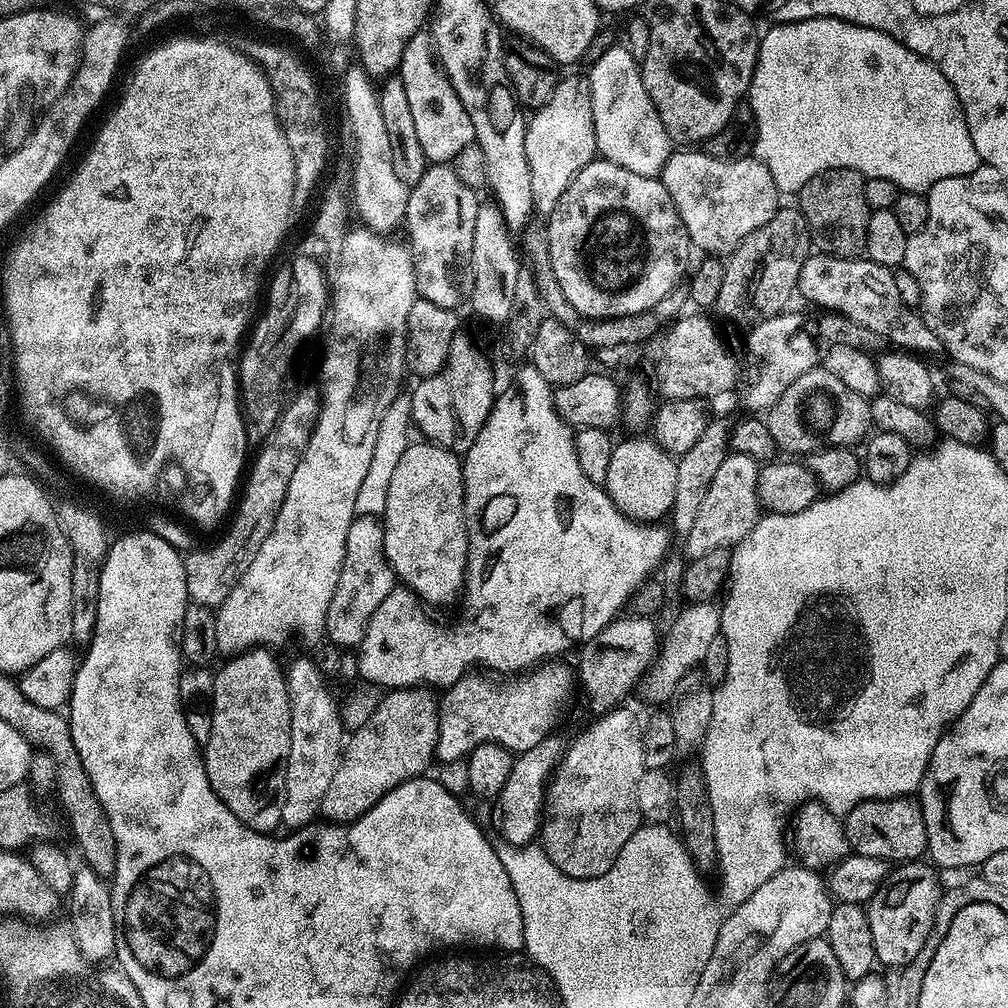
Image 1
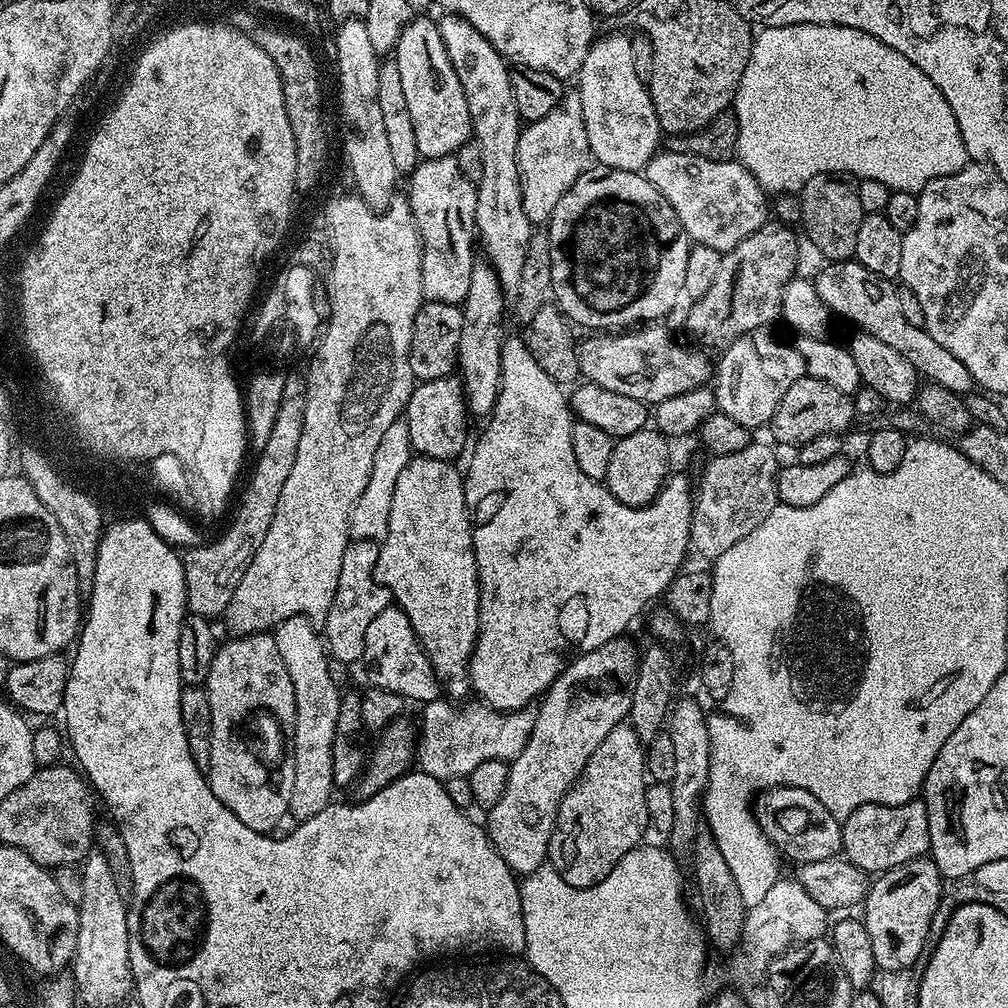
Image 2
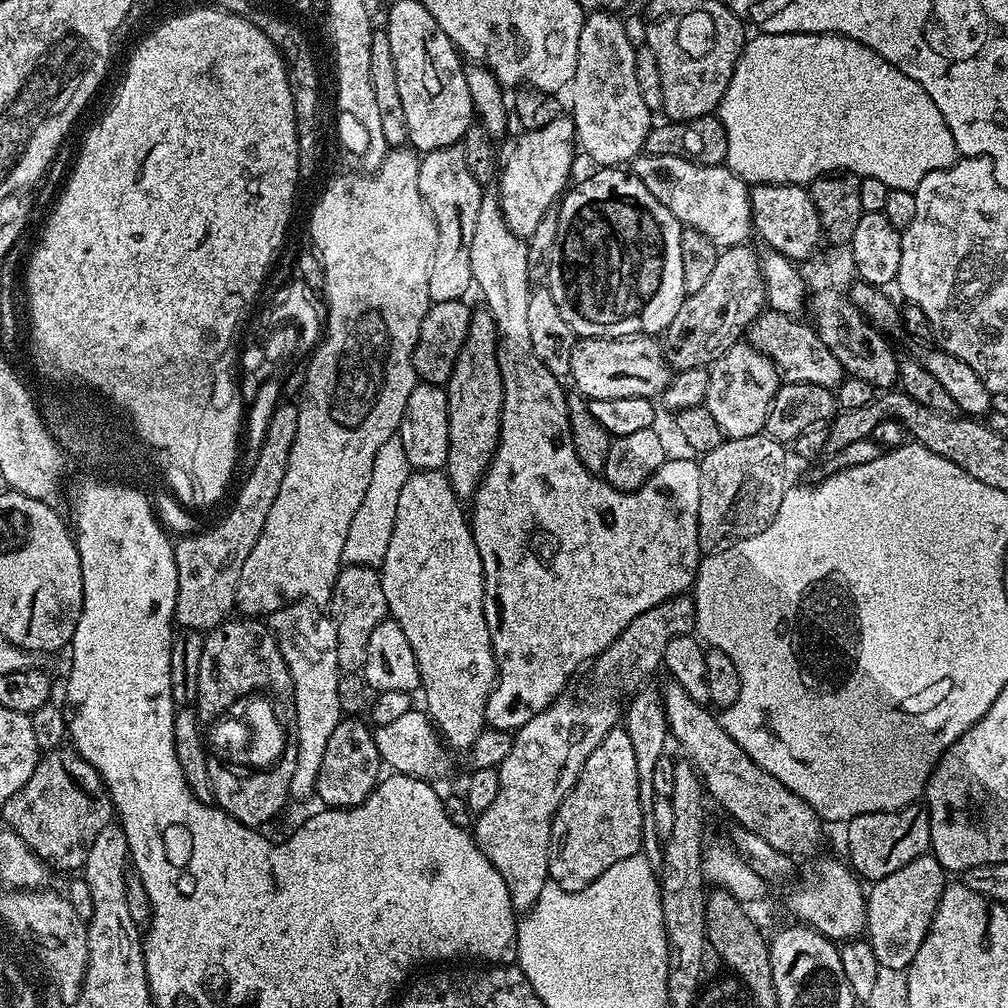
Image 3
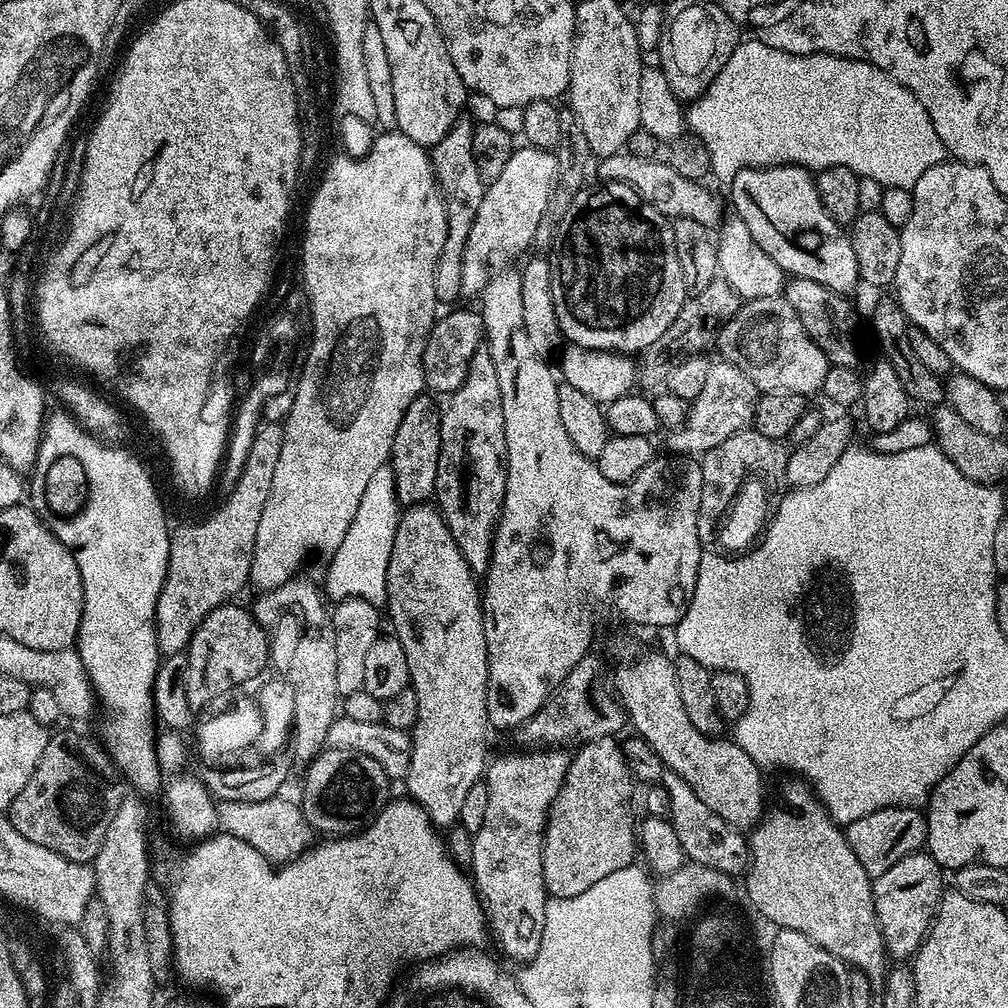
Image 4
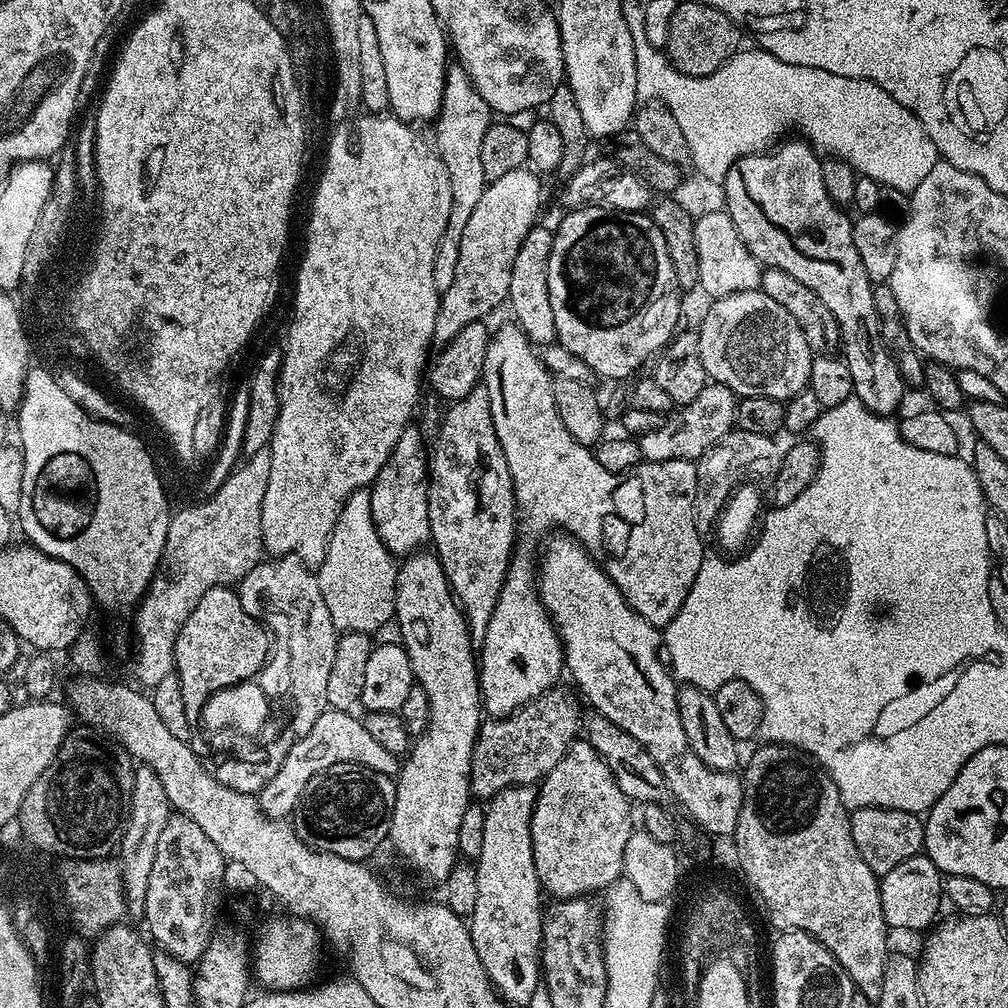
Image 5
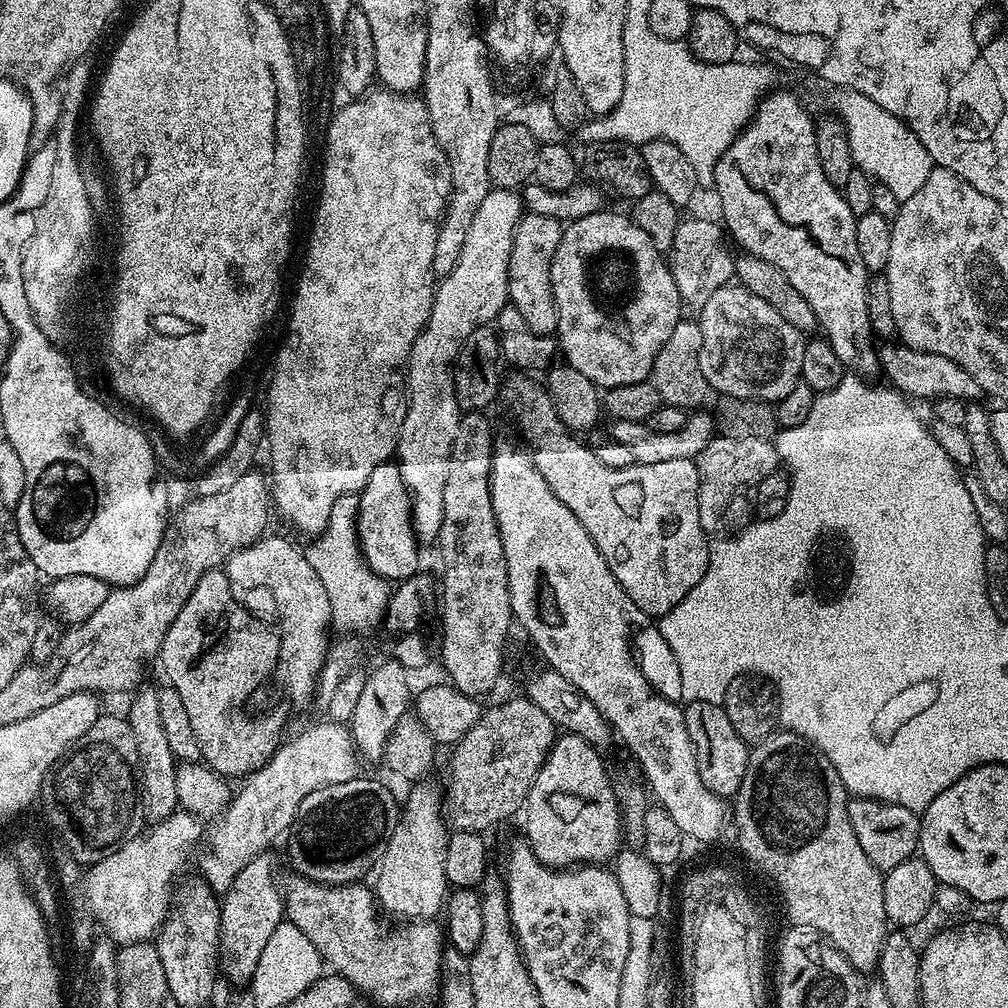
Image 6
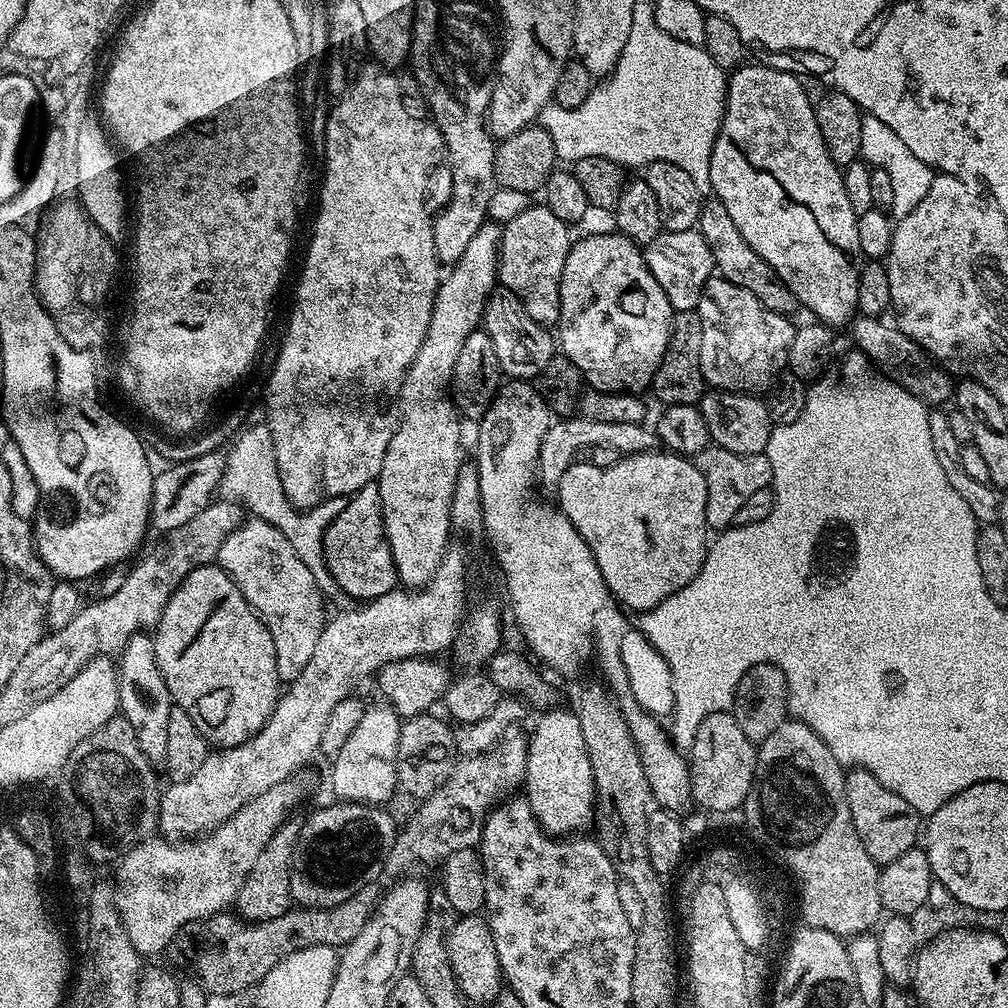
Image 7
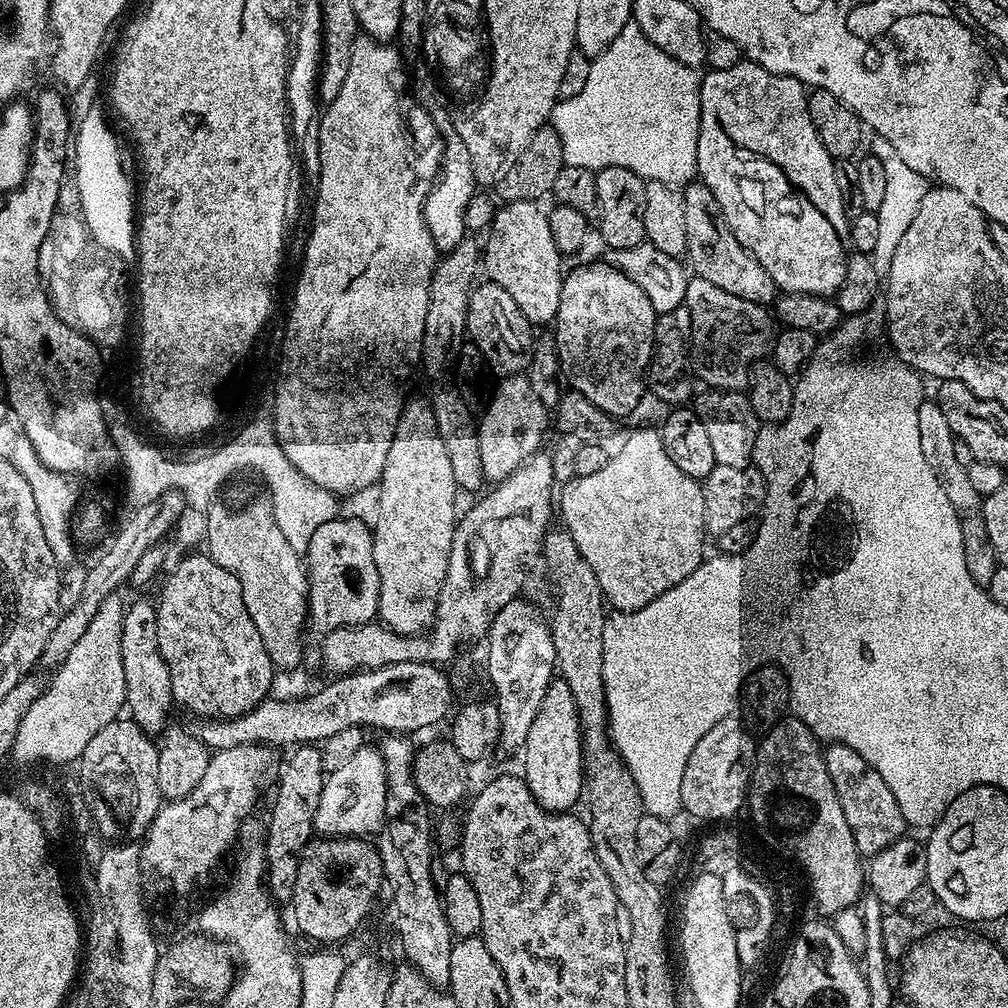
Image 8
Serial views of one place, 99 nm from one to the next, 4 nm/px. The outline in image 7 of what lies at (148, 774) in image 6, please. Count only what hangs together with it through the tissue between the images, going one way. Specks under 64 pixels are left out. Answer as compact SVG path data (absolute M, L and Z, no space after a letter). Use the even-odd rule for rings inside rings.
M137 634L130 638L118 660L120 677L119 711L134 726L138 734L138 746L149 765L160 766L166 758L166 730L168 729L172 695L162 678L162 670L156 661L156 642L151 635Z

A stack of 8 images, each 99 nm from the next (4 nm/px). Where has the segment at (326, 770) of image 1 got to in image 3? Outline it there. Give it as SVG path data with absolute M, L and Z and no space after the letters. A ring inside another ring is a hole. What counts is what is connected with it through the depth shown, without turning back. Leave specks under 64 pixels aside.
M313 603L302 605L288 604L285 609L281 609L278 616L286 622L276 626L282 658L286 658L286 666L290 670L292 686L290 697L296 703L296 720L294 719L294 731L298 734L298 750L296 760L293 762L290 775L287 777L290 782L290 797L296 802L305 802L317 795L316 783L319 778L319 770L322 768L322 758L325 757L326 746L329 745L330 734L334 733L334 728L338 726L342 719L342 711L338 700L338 684L341 678L340 667L338 666L338 634L332 625L331 615L324 616L319 607Z

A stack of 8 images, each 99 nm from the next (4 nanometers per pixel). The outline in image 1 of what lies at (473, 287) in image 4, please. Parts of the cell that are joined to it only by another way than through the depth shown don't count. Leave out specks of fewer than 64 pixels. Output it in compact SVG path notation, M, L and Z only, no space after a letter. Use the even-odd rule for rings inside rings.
M561 79L557 83L552 97L531 113L524 130L524 145L526 162L530 162L532 207L537 213L550 213L558 206L558 198L566 194L566 186L598 156L587 79Z

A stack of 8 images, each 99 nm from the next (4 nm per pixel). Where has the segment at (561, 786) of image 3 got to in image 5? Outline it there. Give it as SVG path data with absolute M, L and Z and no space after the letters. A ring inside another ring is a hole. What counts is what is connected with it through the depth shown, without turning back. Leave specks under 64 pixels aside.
M520 784L516 788L502 790L497 796L487 801L484 808L486 826L482 829L482 854L474 858L478 874L478 899L470 917L468 929L478 950L478 958L496 987L496 992L509 1005L531 1005L532 996L542 984L540 967L540 942L544 933L545 909L540 908L542 889L538 870L534 866L534 850L530 838L530 822L536 805L537 789L530 784Z

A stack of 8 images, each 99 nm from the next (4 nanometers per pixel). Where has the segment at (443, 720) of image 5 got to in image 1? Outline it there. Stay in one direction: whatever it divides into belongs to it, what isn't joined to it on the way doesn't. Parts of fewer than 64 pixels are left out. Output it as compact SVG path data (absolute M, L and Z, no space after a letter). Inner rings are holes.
M431 442L409 443L391 475L382 515L384 549L399 583L412 589L427 605L448 602L461 595L468 565L468 528L464 524L464 466L461 457Z

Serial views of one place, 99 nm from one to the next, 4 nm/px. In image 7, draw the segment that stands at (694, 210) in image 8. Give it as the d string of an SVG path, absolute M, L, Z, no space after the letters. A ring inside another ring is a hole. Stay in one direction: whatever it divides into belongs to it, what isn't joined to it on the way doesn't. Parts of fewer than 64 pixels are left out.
M712 202L712 205L705 207L698 217L698 230L704 235L704 241L708 243L708 249L712 252L712 262L715 271L723 279L734 282L734 286L742 286L750 290L759 300L769 308L771 312L778 312L781 316L791 317L792 311L798 308L796 295L788 289L788 285L780 283L775 278L767 280L764 276L773 275L772 267L755 252L738 234L738 226L730 222L726 210L719 202Z

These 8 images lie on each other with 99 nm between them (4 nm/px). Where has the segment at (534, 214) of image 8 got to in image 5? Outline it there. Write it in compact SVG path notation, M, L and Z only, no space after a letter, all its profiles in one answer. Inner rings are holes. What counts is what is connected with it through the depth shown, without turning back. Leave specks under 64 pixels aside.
M551 227L531 228L526 238L522 238L522 246L518 246L518 255L515 256L514 266L510 270L510 290L506 304L507 307L512 307L511 319L524 331L526 338L534 346L557 343L554 310L550 307L550 286L548 285L553 235Z

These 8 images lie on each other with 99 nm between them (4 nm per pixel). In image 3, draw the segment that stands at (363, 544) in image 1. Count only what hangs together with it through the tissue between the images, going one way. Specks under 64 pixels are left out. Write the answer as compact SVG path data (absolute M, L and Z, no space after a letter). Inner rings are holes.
M347 564L336 575L336 585L330 601L332 625L338 634L338 666L341 673L359 673L366 662L366 646L370 646L370 634L388 616L386 594L382 594L380 573L375 567L363 564Z

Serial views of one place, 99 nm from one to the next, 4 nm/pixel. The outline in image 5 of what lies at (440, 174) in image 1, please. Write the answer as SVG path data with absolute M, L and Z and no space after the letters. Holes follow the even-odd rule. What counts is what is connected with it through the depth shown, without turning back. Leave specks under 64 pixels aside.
M459 62L453 63L444 79L444 97L440 107L440 115L434 121L436 140L434 147L446 166L446 174L450 174L450 218L446 222L446 230L438 242L438 250L434 254L434 286L442 294L450 290L454 283L454 270L458 270L458 250L462 242L462 230L474 206L478 206L478 198L482 198L486 181L482 174L482 137L494 122L492 107L478 94L478 90L470 82L466 70Z

